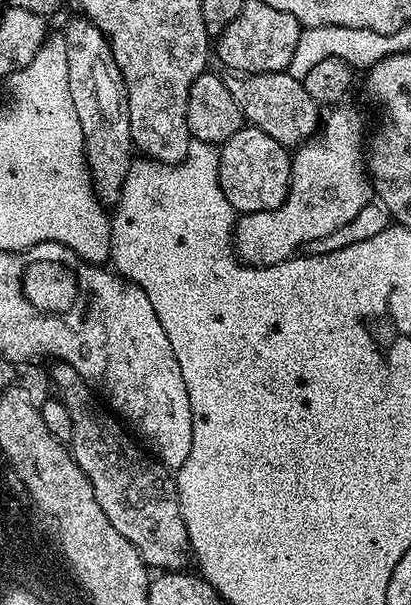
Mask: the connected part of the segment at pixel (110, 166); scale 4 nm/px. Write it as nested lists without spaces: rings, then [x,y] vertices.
[[[78,16],[64,31],[64,37],[68,48],[68,92],[72,92],[73,106],[80,120],[84,156],[94,194],[103,207],[114,208],[121,198],[129,168],[136,159],[126,85],[112,56],[110,41],[102,35],[95,22]]]

